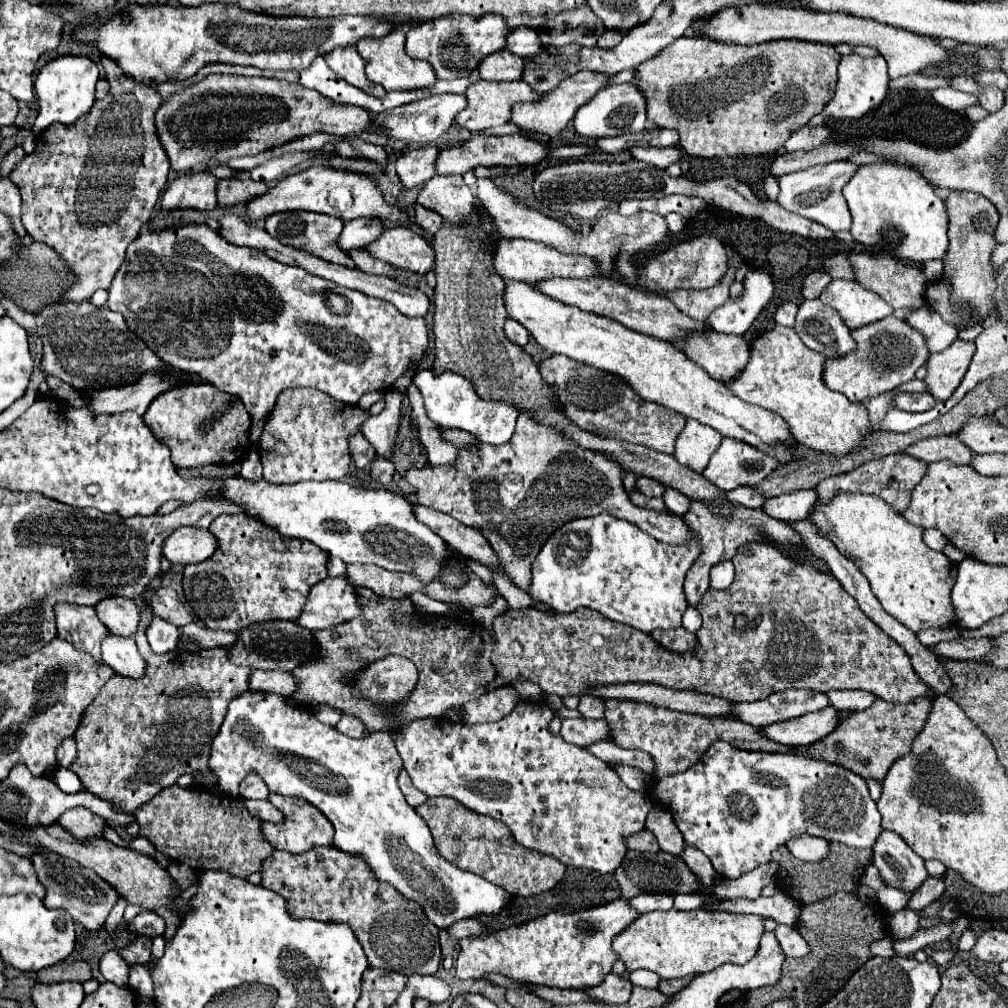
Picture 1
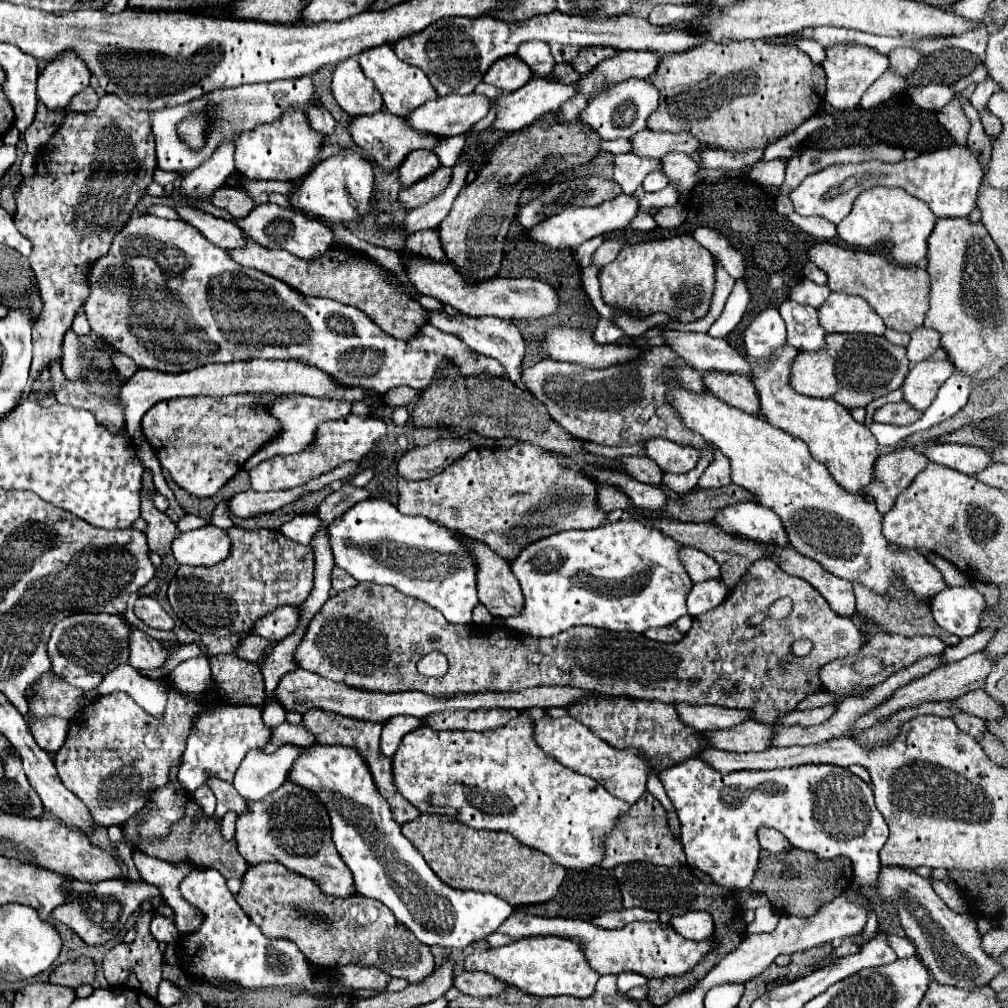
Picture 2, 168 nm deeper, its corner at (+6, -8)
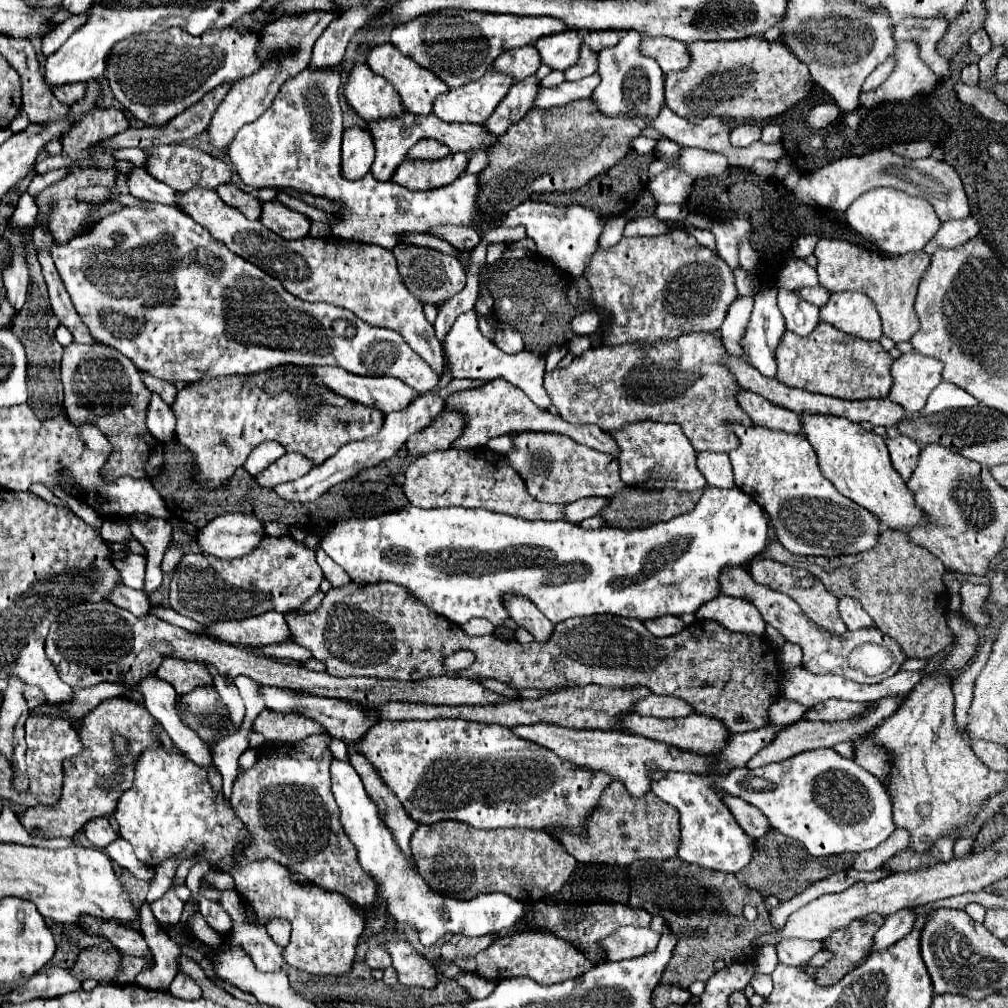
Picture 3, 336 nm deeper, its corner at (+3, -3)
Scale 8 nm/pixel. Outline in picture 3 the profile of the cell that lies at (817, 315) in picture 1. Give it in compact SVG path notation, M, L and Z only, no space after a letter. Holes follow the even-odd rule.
M778 289L778 307L786 319L788 331L792 331L800 337L808 337L816 329L816 325L820 323L818 307L804 301L794 291Z

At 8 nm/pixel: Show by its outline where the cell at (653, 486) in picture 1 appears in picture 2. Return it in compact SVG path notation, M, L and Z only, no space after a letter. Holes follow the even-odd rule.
M599 488L597 506L603 512L611 512L617 508L625 510L625 508L629 508L629 500L625 500L625 496L621 496L621 492L617 492L617 488Z

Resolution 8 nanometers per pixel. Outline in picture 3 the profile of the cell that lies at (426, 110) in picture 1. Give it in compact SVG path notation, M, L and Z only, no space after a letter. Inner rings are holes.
M490 69L474 83L438 95L432 113L448 123L484 123L504 99L512 83L514 79L510 75Z

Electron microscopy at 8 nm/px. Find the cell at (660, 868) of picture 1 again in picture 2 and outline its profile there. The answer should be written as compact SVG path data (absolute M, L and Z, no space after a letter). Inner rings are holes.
M631 862L631 864L621 864L613 868L613 872L621 884L625 908L639 906L653 912L669 912L671 916L687 914L691 910L705 910L713 916L713 922L715 922L715 938L713 938L715 948L707 956L703 956L701 964L697 964L685 976L665 976L665 978L647 982L647 988L649 988L647 1000L653 1000L653 1004L657 1006L663 1006L673 996L685 992L687 988L693 988L721 960L721 956L727 956L729 952L733 952L739 946L739 942L747 936L747 922L743 922L741 918L739 892L731 892L719 886L717 882L711 880L711 876L705 876L703 872L697 872L695 868L689 868L689 866L667 868L667 866L653 866L647 862Z

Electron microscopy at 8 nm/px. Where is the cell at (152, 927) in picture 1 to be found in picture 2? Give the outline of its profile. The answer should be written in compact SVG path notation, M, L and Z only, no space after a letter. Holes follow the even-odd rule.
M155 916L151 920L151 934L155 936L157 942L165 942L165 944L179 940L179 930L173 924L173 920L169 920L167 916Z

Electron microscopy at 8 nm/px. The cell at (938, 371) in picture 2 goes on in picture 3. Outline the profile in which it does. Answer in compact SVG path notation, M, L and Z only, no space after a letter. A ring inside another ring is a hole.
M908 353L894 361L890 399L900 403L906 413L916 413L924 407L930 391L942 381L944 365L938 359L920 353Z

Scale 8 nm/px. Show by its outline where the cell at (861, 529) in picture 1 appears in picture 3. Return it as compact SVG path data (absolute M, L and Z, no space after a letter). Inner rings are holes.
M728 423L728 429L740 439L740 445L730 451L734 483L768 511L778 541L790 553L836 557L876 547L880 521L832 487L822 475L816 453L804 435L738 423Z

